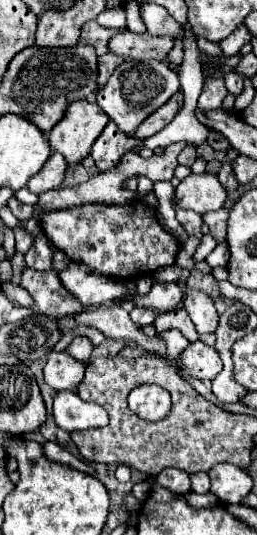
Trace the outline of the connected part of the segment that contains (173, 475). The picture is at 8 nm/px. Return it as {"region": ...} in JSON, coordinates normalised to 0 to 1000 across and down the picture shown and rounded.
{"region":[[[681,873],[634,877],[611,892],[595,892],[595,899],[603,899],[603,907],[626,907],[658,918],[696,921],[696,925],[720,925],[735,918],[735,884],[696,880]]]}

